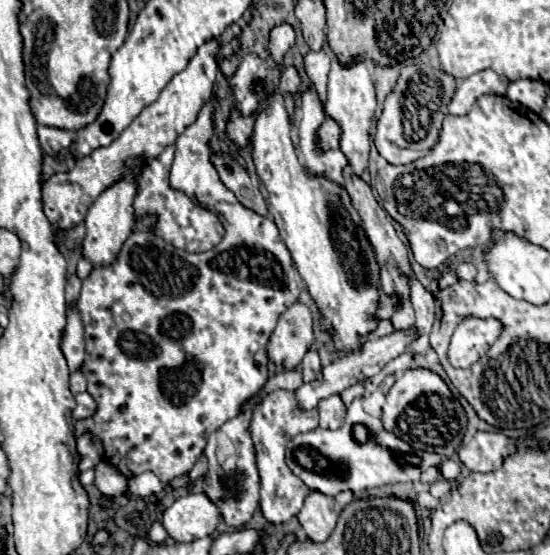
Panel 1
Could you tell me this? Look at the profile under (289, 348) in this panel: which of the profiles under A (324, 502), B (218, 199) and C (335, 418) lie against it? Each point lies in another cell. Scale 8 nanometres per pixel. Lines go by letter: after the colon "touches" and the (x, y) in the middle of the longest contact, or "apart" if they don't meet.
A: apart
B: touches (275, 328)
C: apart

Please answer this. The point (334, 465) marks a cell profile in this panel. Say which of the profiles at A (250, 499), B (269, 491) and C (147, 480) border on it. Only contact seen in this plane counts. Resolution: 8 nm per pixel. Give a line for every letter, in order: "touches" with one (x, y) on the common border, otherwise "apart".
A: apart
B: touches (289, 466)
C: apart

